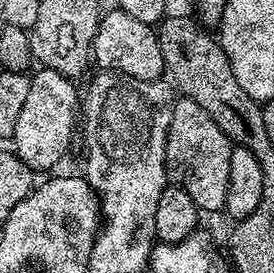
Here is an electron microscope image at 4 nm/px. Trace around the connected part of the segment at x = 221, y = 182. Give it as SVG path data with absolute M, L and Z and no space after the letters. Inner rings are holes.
M175 99L170 130L166 133L166 171L169 179L181 186L203 213L221 213L226 207L228 170L232 166L234 147L224 130L208 118L206 110L200 110L191 100Z

